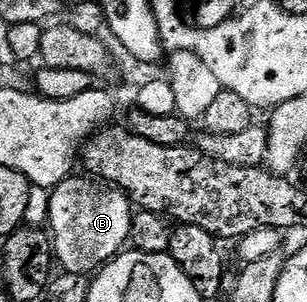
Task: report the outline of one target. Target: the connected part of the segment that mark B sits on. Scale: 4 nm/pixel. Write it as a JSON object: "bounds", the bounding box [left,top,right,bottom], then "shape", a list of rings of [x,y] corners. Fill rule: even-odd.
{"bounds":[48,175,134,274],"shape":[[[73,175],[51,190],[48,220],[54,238],[54,257],[69,273],[91,274],[112,260],[129,244],[134,206],[128,194],[91,176]]]}

